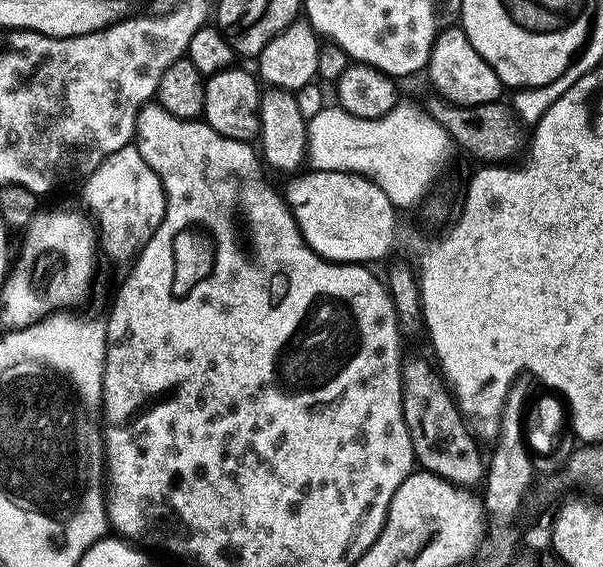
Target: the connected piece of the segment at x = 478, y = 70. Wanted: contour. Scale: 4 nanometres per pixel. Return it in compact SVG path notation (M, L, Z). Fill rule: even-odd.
M460 27L443 29L437 34L431 47L428 73L430 83L437 88L434 90L456 105L486 105L502 100L503 86L499 75L495 75L491 63L487 63L487 59L483 59L483 55L471 47L471 39L467 39L464 29Z

